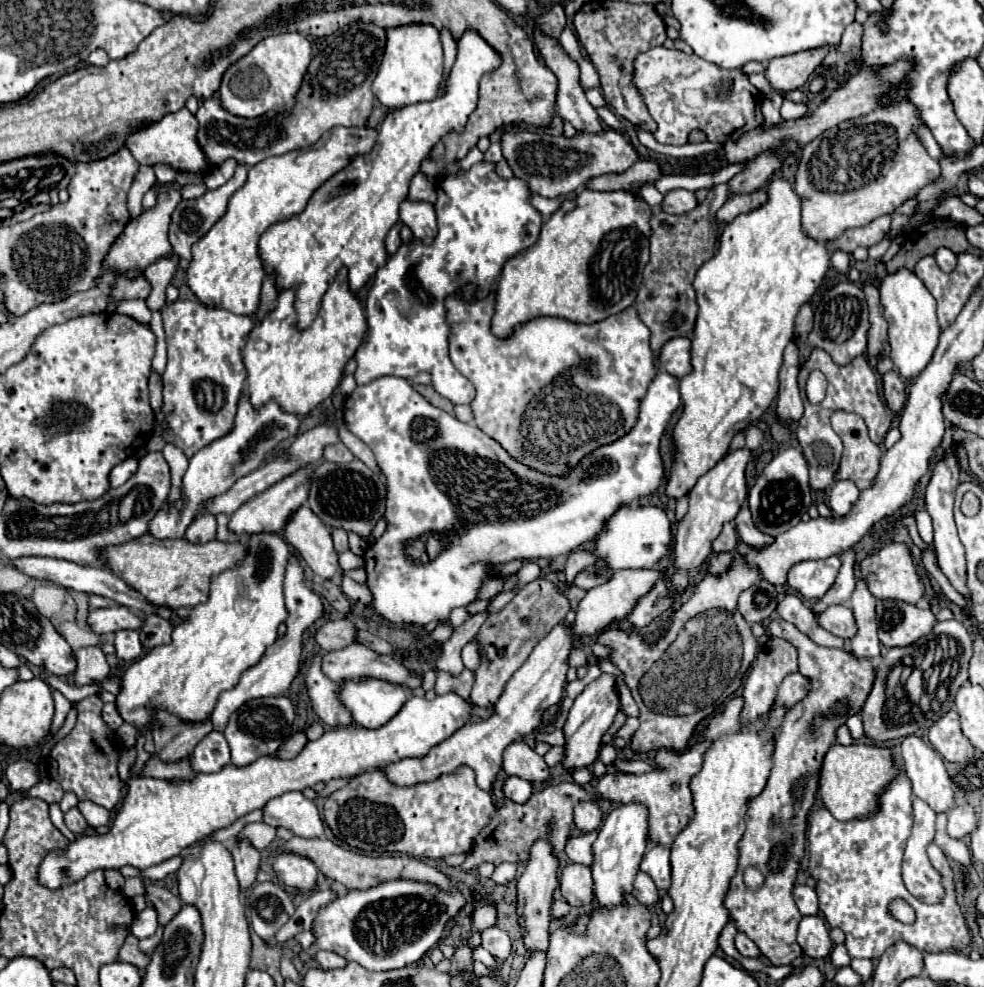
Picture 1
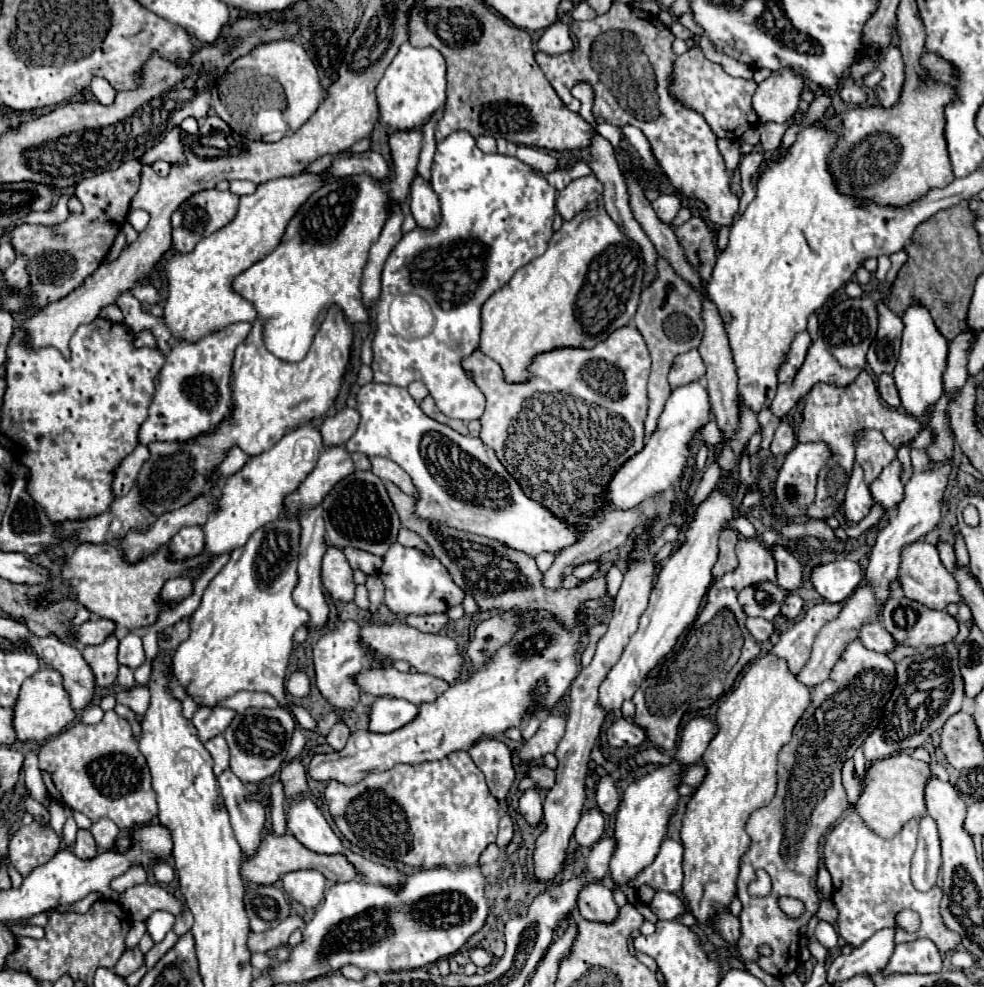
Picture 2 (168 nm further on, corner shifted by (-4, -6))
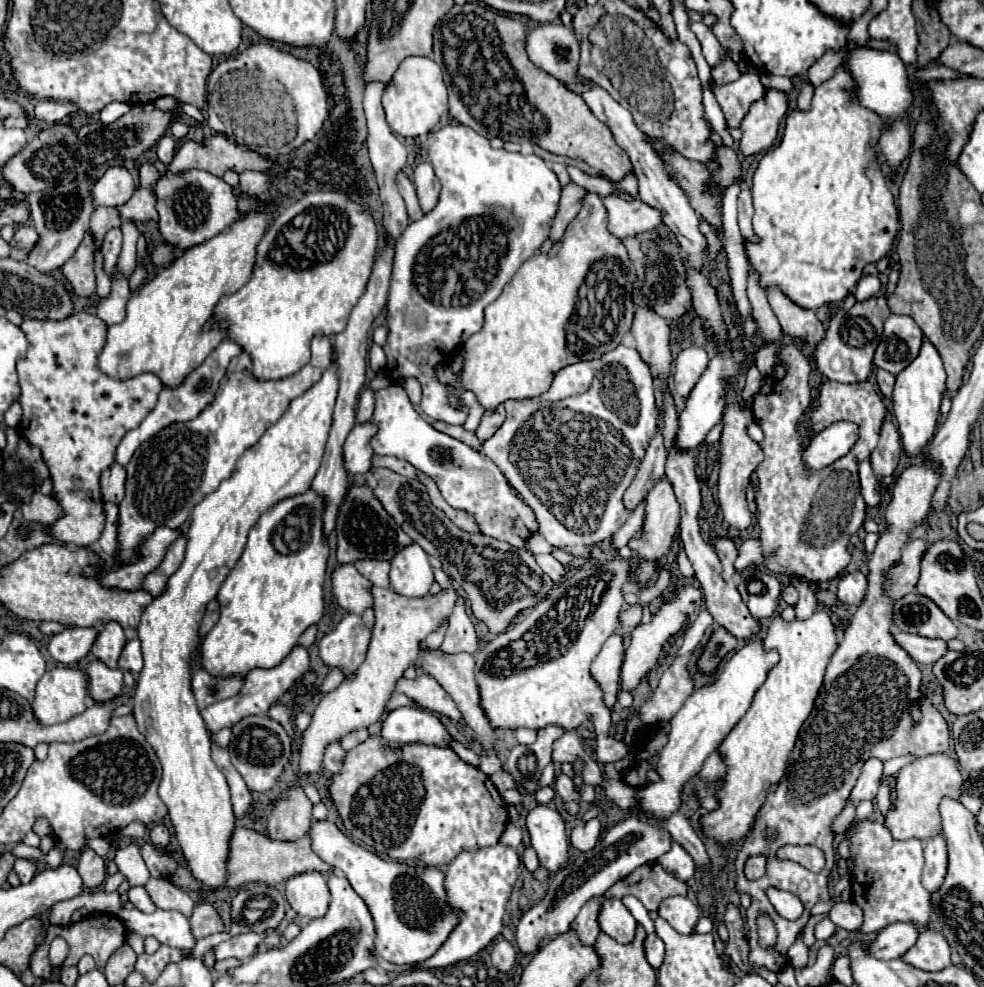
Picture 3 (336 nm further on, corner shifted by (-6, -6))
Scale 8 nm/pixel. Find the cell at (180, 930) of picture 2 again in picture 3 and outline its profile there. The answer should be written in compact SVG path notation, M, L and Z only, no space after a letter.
M199 903L193 915L189 917L189 921L191 921L191 933L195 939L203 939L207 935L223 931L223 921L217 915L215 907L209 903Z

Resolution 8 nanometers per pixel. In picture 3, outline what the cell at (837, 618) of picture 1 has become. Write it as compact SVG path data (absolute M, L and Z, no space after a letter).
M893 631L893 639L917 663L931 665L947 651L947 643L943 639L927 639L921 635L909 635L909 633L901 633L901 631Z

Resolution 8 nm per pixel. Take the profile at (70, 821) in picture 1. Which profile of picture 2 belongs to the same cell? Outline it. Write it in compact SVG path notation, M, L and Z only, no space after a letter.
M79 829L77 833L77 841L73 845L73 853L79 857L79 859L93 859L99 851L97 851L97 845L95 845L95 839L89 831L85 829Z

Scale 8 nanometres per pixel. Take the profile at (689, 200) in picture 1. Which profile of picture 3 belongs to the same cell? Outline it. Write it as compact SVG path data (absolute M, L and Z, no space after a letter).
M607 197L605 207L609 213L609 231L619 239L633 237L655 229L663 223L661 213L643 201L623 201L619 197Z

